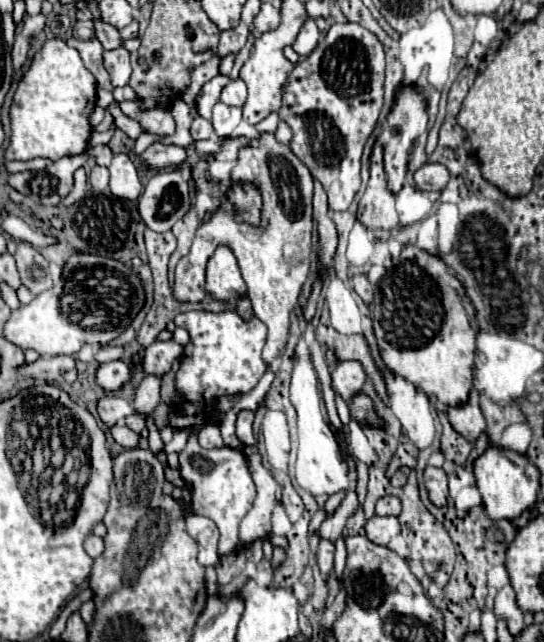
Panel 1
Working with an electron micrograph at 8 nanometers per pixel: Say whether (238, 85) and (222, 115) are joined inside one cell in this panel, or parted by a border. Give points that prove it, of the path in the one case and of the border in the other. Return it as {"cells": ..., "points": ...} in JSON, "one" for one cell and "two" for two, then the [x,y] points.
{"cells":"two","points":[[220,100],[223,103],[225,103],[225,105],[242,108]]}

